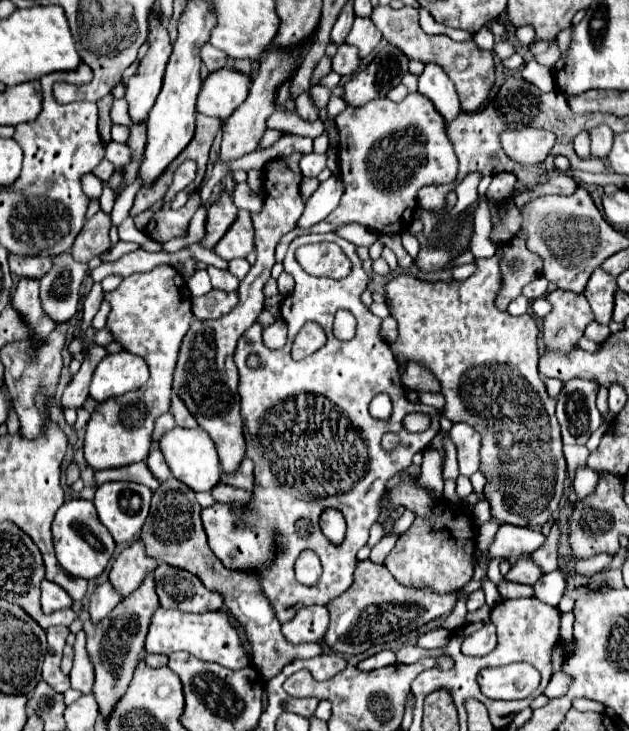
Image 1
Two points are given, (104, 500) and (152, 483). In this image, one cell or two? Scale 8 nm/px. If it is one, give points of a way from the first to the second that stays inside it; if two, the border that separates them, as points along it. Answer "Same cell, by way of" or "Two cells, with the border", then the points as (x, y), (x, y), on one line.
Two cells, with the border (96, 486), (108, 482), (133, 482), (146, 485), (147, 487), (149, 487), (149, 489), (151, 489), (152, 492)

